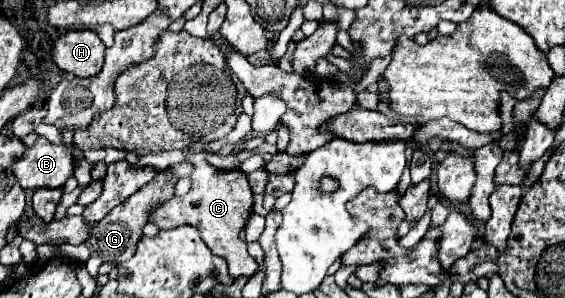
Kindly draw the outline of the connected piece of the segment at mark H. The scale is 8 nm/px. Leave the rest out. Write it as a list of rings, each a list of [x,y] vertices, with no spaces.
[[[71,30],[63,34],[51,52],[53,62],[79,78],[95,76],[103,66],[105,44],[93,30]]]

